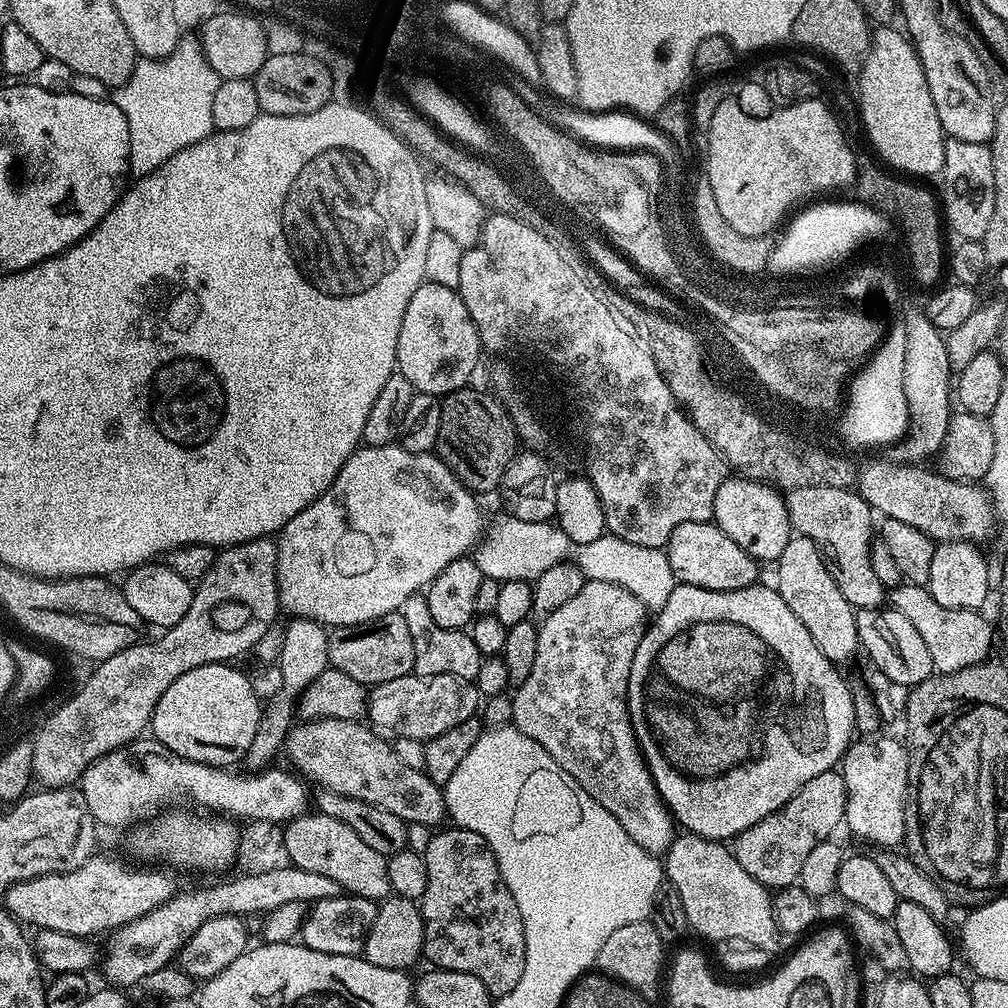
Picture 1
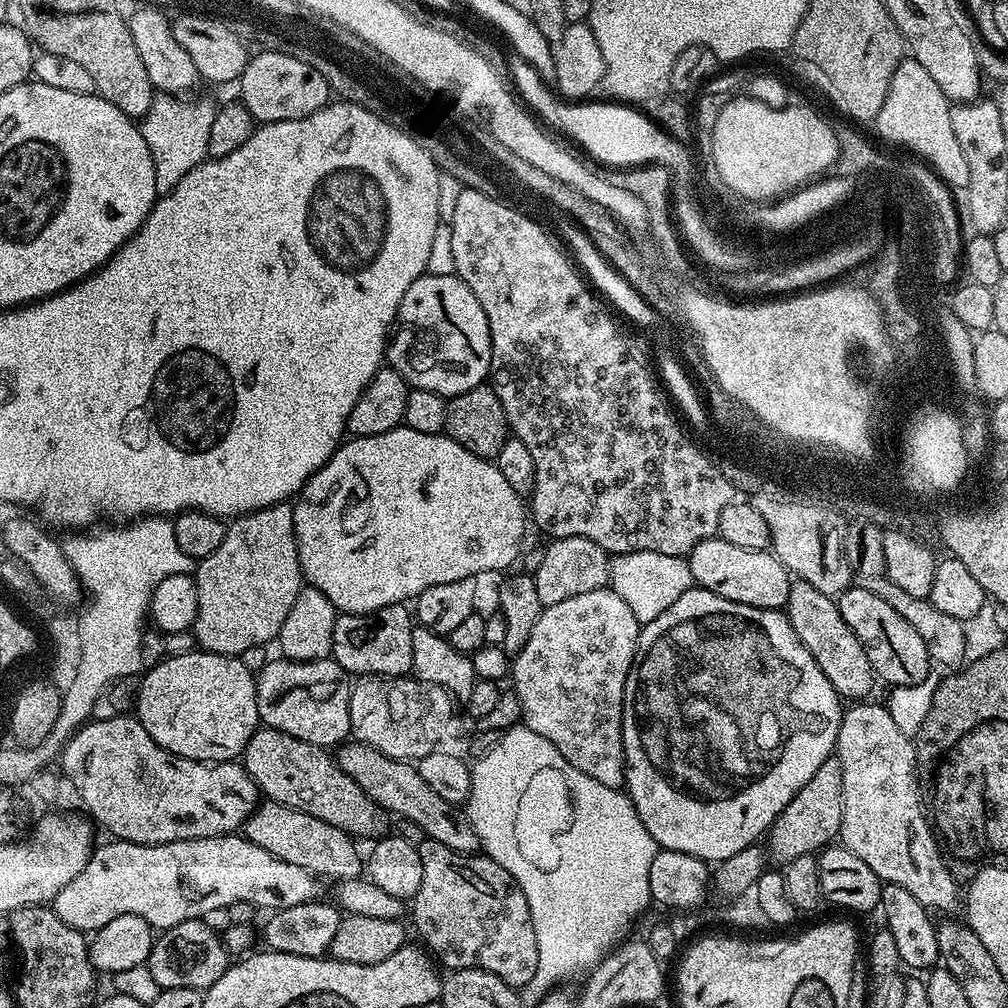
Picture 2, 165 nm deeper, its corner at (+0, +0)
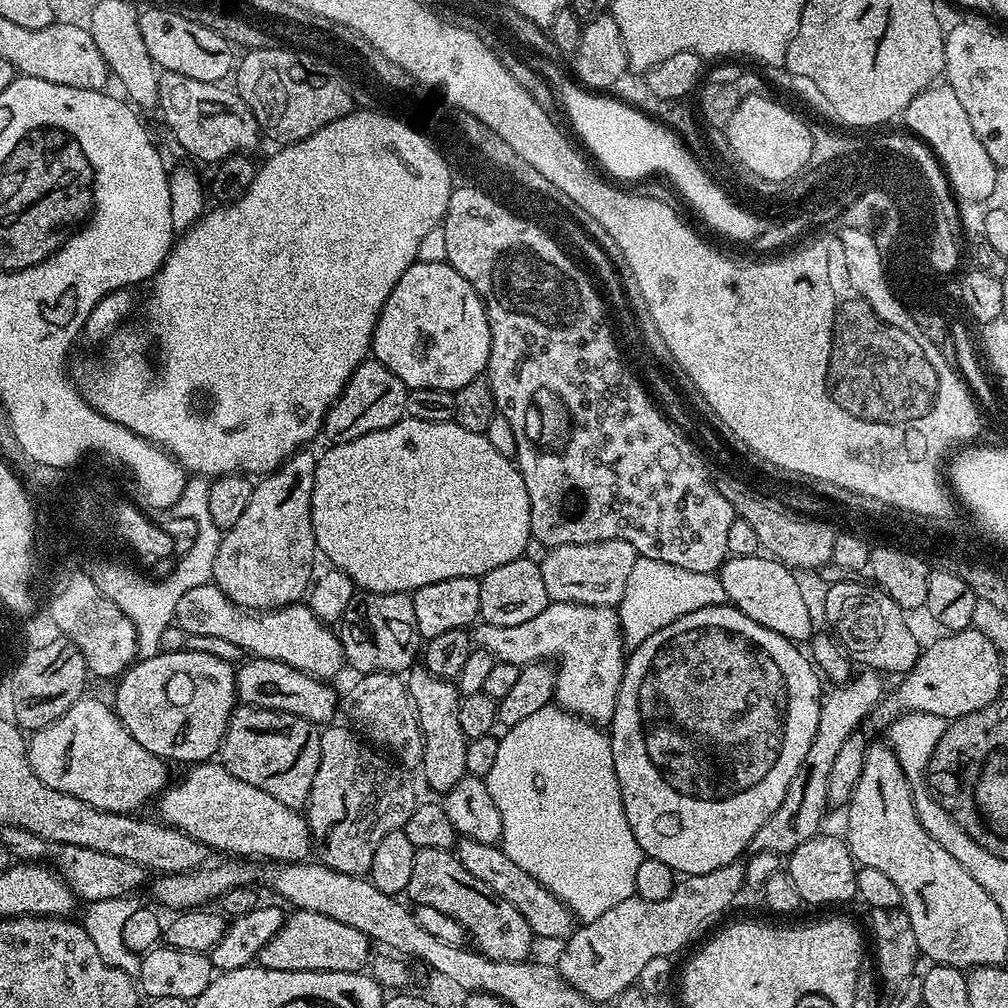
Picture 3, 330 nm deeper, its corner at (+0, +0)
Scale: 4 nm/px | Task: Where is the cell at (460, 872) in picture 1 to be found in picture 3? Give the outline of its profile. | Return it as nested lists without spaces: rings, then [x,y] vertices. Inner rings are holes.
[[[417,848],[414,854],[414,870],[410,874],[410,886],[406,893],[413,905],[425,904],[450,914],[462,925],[470,937],[475,951],[481,952],[491,960],[518,962],[531,957],[534,937],[526,918],[506,898],[502,898],[486,882],[478,882],[460,859],[449,849]]]

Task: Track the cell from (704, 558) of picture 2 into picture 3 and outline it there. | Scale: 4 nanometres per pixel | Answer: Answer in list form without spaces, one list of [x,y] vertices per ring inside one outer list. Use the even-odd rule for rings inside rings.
[[[768,554],[738,558],[729,556],[718,569],[718,575],[727,596],[727,603],[742,610],[746,618],[754,618],[762,626],[782,634],[793,642],[807,641],[813,635],[812,612],[808,600],[796,581],[797,573],[780,560]]]

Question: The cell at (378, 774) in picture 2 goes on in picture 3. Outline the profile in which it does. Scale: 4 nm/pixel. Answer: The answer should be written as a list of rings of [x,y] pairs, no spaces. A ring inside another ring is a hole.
[[[464,838],[455,845],[454,855],[460,859],[462,866],[466,866],[466,870],[470,870],[470,874],[474,874],[474,878],[478,878],[478,882],[486,882],[490,890],[494,890],[499,896],[506,898],[506,902],[514,905],[518,914],[526,918],[533,937],[540,939],[541,936],[544,940],[563,942],[572,935],[572,912],[553,892],[546,890],[546,886],[542,886],[538,878],[526,874],[526,870],[522,870],[518,862],[513,862],[503,847]]]

